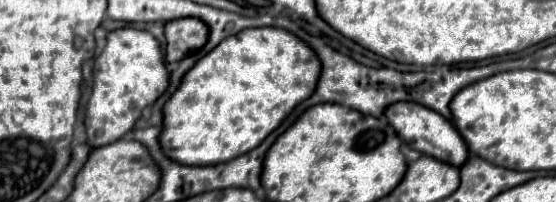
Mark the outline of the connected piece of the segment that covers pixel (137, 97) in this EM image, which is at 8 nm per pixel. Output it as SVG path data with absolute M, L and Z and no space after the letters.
M130 27L110 31L108 37L106 37L106 47L96 57L94 63L98 63L98 67L94 71L92 95L90 95L88 103L86 103L86 121L84 121L84 125L86 125L88 145L90 147L102 147L102 145L114 143L122 135L126 135L134 127L134 123L138 121L142 109L152 105L166 91L168 71L166 71L166 63L162 59L162 49L160 49L158 41L148 31L138 31L138 29L130 29Z

